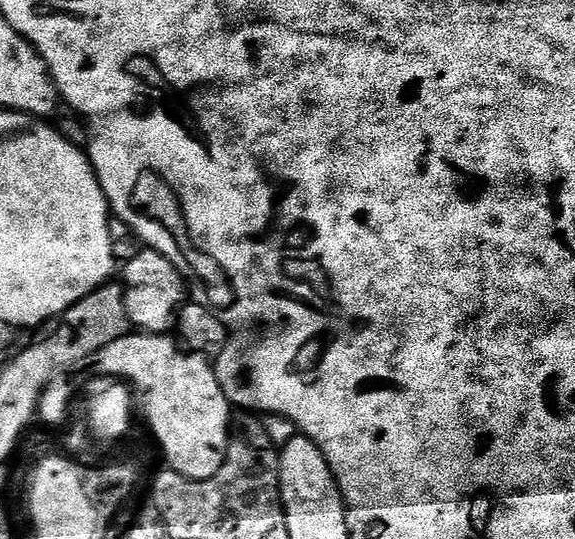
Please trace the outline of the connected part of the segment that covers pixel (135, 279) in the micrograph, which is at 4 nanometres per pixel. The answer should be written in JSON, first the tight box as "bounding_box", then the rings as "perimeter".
{"bounding_box":[123,248,186,334],"perimeter":[[[141,248],[138,256],[134,256],[129,262],[123,263],[124,287],[123,317],[129,323],[133,322],[135,329],[149,334],[159,334],[165,329],[168,321],[173,321],[174,315],[179,311],[184,298],[184,286],[186,279],[156,250]]]}

